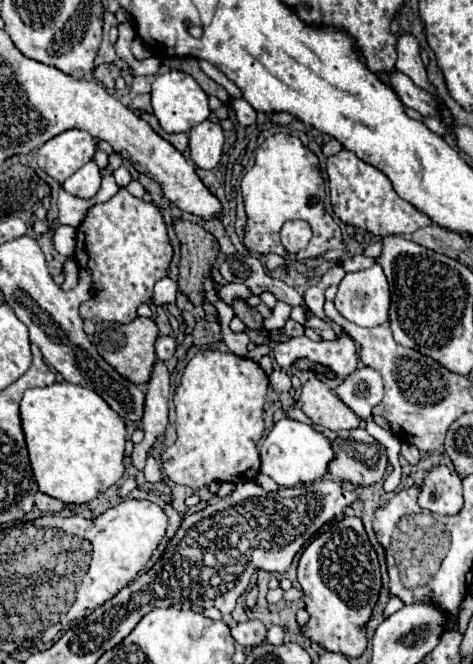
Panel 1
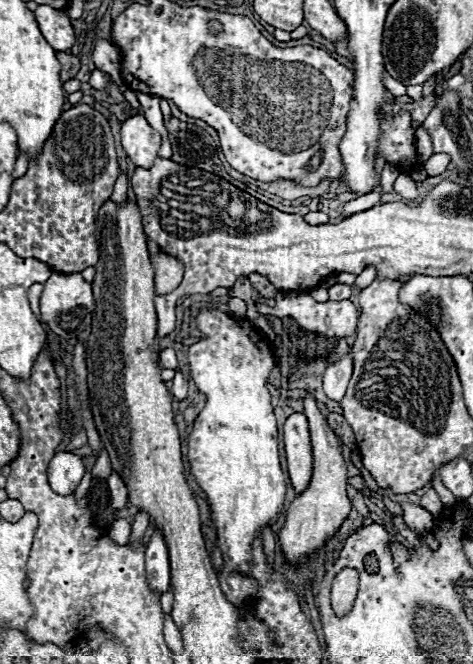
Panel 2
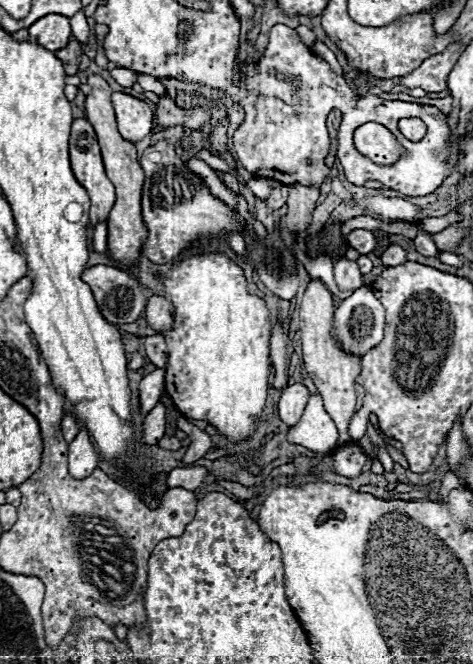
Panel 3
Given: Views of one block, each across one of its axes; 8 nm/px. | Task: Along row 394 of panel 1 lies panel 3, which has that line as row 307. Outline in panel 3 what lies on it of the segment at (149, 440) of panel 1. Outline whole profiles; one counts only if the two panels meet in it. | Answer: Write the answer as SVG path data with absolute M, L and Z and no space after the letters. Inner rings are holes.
M150 296L148 306L144 310L144 318L146 318L148 326L152 326L158 332L168 332L174 324L170 306L168 306L166 298L162 298L162 296Z

